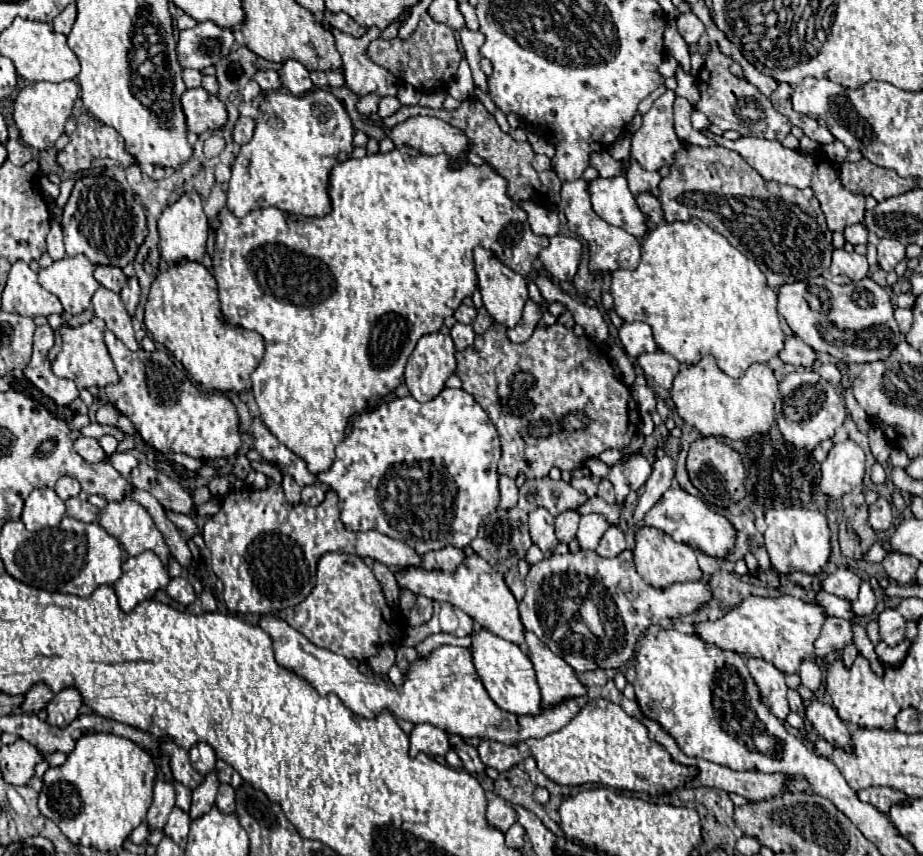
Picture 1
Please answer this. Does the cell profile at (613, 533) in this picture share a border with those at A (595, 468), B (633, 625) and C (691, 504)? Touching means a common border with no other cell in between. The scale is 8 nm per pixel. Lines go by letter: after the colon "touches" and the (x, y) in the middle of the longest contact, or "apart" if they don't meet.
A: apart
B: touches (609, 557)
C: apart

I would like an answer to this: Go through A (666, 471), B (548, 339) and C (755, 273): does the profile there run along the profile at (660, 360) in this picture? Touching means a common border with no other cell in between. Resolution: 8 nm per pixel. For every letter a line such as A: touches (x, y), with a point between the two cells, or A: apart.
A: apart
B: apart
C: touches (671, 355)

